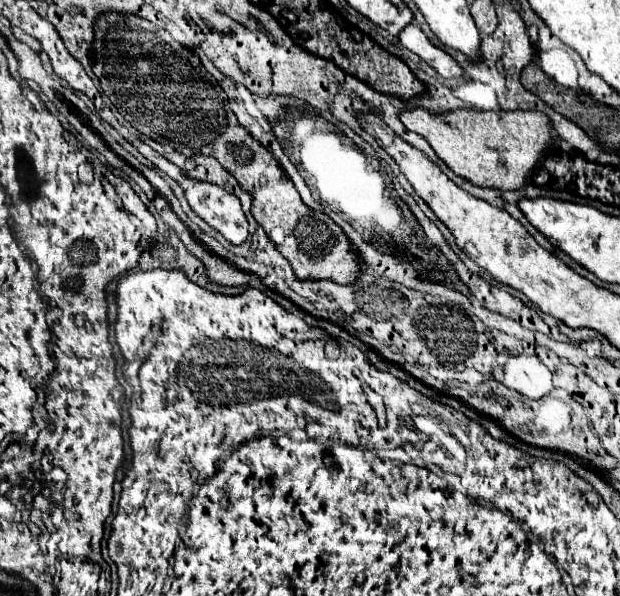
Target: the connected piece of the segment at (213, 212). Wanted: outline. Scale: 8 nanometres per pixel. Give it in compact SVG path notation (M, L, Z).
M135 140L135 146L137 146L139 150L143 150L141 154L143 154L147 160L151 160L161 172L165 172L167 176L175 178L175 180L183 186L185 196L187 196L191 208L193 208L205 222L209 222L215 230L219 230L219 232L221 232L229 242L233 242L233 244L243 244L243 242L247 240L247 234L249 234L249 230L247 230L247 218L245 218L245 214L243 214L243 210L241 210L239 200L237 200L233 194L221 190L219 186L213 186L213 184L207 184L207 182L199 182L199 180L189 180L189 178L181 176L181 170L179 170L175 164L171 164L167 158L163 158L163 156L157 154L155 150L151 150L149 146L141 144L141 140Z

